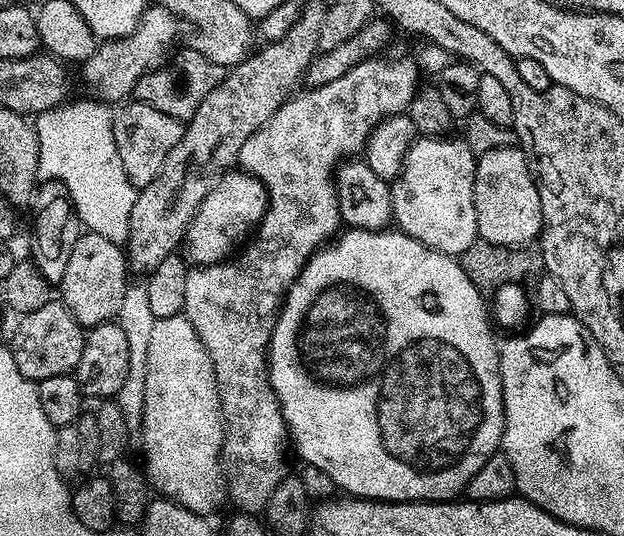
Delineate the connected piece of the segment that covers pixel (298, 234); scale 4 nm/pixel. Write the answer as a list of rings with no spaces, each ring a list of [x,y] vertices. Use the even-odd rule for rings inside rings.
[[[377,60],[361,62],[341,75],[341,79],[325,83],[325,87],[307,87],[303,94],[300,92],[288,97],[257,132],[245,139],[237,165],[242,172],[253,174],[267,188],[265,215],[259,220],[249,244],[238,255],[219,261],[216,265],[195,265],[187,270],[182,314],[189,319],[189,323],[193,323],[193,331],[197,331],[201,343],[205,343],[205,351],[209,351],[209,359],[215,365],[217,391],[223,412],[221,460],[223,475],[227,479],[227,496],[230,504],[235,504],[236,510],[252,515],[262,514],[266,510],[269,495],[277,491],[277,483],[281,483],[289,473],[287,424],[277,395],[271,389],[271,380],[267,377],[267,350],[279,306],[287,296],[287,288],[295,282],[296,275],[312,253],[323,248],[340,232],[339,196],[335,194],[333,180],[337,166],[344,159],[364,152],[371,130],[378,121],[398,113],[407,113],[421,85],[421,69],[414,60]]]

